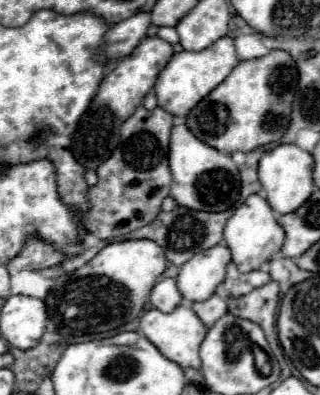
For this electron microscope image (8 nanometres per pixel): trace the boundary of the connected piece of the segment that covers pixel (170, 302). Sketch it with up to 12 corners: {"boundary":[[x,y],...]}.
{"boundary":[[161,279],[151,291],[151,305],[171,313],[183,303],[175,279]]}

